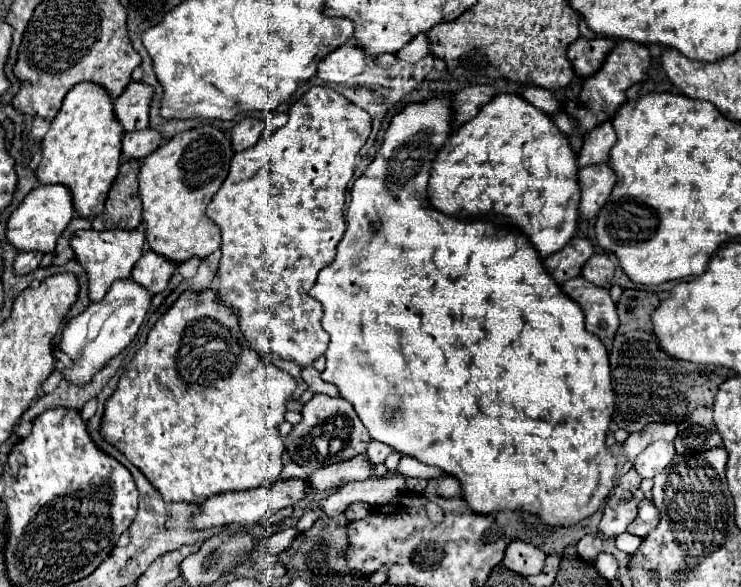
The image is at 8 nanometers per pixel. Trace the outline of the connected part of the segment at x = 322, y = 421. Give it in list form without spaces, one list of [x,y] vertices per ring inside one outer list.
[[[316,394],[304,404],[300,414],[302,420],[284,438],[288,460],[296,462],[298,466],[316,470],[326,464],[334,464],[364,454],[364,450],[368,448],[370,442],[368,430],[364,428],[364,424],[360,424],[360,418],[356,416],[352,404],[348,404],[344,398],[330,398],[324,394]]]

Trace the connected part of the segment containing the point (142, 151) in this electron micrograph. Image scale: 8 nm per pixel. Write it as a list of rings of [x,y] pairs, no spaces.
[[[146,128],[144,132],[126,132],[122,138],[122,158],[124,160],[142,160],[158,148],[160,136]]]

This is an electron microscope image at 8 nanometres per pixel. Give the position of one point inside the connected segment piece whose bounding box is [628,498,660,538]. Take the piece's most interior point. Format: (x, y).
(647, 518)

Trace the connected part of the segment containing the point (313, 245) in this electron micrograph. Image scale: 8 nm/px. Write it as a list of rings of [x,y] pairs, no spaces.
[[[312,86],[292,104],[288,122],[280,130],[268,140],[258,140],[256,146],[234,154],[224,184],[206,208],[206,216],[220,228],[222,236],[222,258],[214,290],[220,304],[234,310],[250,348],[266,358],[278,356],[306,368],[326,352],[328,334],[320,324],[322,304],[308,296],[308,290],[314,286],[318,272],[332,264],[336,246],[344,236],[346,186],[354,176],[356,156],[366,144],[370,130],[372,118],[366,110],[330,88]]]

